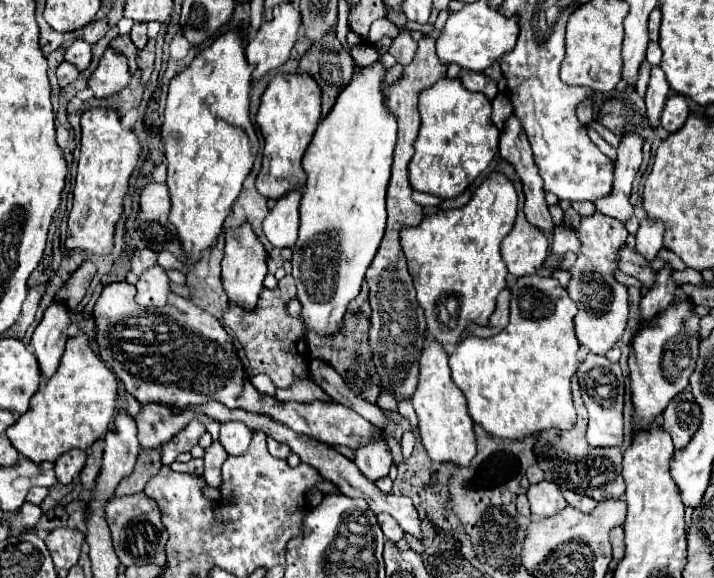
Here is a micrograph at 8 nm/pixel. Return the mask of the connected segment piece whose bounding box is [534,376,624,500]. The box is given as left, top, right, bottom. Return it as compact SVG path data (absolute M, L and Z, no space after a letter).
M574 376L572 380L572 394L574 394L574 406L578 412L578 420L574 428L570 430L546 430L544 434L536 436L536 454L538 454L538 466L544 470L546 480L552 480L556 484L568 486L570 490L576 490L578 494L586 494L594 500L600 498L622 498L624 496L624 478L622 478L622 452L620 448L594 448L588 444L584 432L588 426L588 412L584 408L578 380Z

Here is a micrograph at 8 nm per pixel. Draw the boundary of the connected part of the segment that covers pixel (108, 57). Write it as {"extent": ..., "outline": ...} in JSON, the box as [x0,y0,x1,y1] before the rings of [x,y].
{"extent":[88,48,130,98],"outline":[[[106,48],[104,56],[100,58],[98,68],[88,80],[88,86],[92,88],[96,98],[108,98],[116,92],[120,92],[124,86],[130,82],[130,72],[128,72],[128,60],[124,54]]]}

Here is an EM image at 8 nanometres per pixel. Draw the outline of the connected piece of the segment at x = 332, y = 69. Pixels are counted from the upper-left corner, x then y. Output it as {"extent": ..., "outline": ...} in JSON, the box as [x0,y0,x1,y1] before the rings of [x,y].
{"extent":[298,34,352,118],"outline":[[[328,34],[328,38],[316,42],[300,60],[298,74],[312,76],[322,90],[322,118],[352,80],[352,64],[352,56],[342,48],[336,34]]]}

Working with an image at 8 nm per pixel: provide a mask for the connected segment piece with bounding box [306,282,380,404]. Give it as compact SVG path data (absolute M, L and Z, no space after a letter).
M364 282L360 294L348 304L348 314L340 332L330 338L320 338L312 332L306 332L306 344L312 358L324 360L352 386L352 390L356 390L356 394L362 394L364 400L374 404L380 394L380 380L376 378L372 350L368 346L368 326L370 326L370 304L368 304L368 284Z

